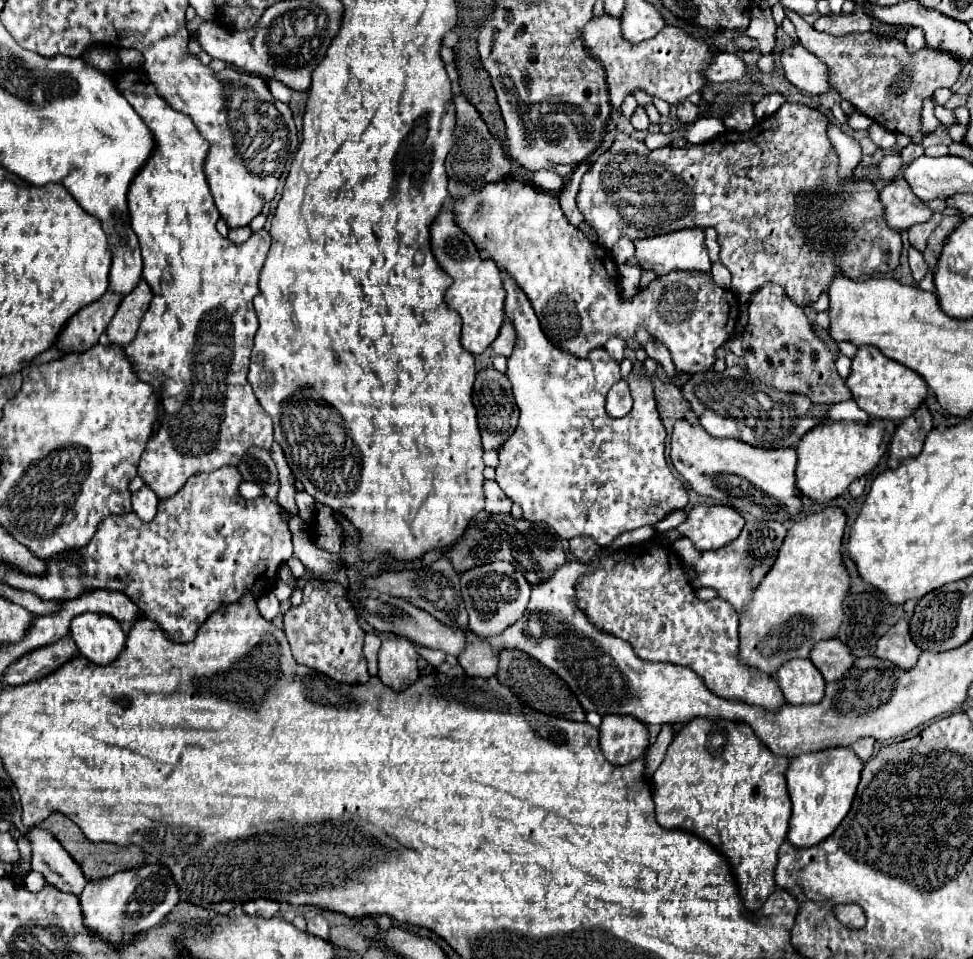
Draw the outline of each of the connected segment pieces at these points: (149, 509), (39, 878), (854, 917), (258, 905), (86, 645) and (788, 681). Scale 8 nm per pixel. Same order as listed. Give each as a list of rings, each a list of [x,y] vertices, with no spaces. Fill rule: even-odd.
[[[142,487],[132,495],[132,511],[142,519],[142,521],[152,521],[156,515],[156,505],[158,497],[150,487]]]
[[[32,871],[32,873],[28,873],[24,885],[28,887],[28,891],[38,893],[38,891],[42,891],[42,887],[46,885],[46,881],[44,881],[44,875],[36,875],[36,871]]]
[[[850,903],[850,905],[840,905],[840,907],[836,909],[836,915],[838,915],[838,919],[840,919],[846,927],[860,929],[860,927],[866,925],[866,915],[864,915],[864,911],[862,911],[858,905],[854,905],[854,903]]]
[[[252,899],[248,903],[242,905],[244,913],[246,915],[258,915],[258,917],[274,917],[278,915],[278,909],[280,909],[280,903],[276,901],[270,901],[270,899]]]
[[[80,613],[70,623],[70,635],[78,651],[96,665],[106,665],[118,657],[126,635],[118,621],[104,613]]]
[[[790,659],[776,671],[778,687],[790,705],[816,703],[824,695],[824,679],[808,659]]]

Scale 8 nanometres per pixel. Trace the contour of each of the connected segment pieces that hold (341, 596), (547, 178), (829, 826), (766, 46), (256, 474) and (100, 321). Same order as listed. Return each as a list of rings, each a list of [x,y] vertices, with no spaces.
[[[308,580],[304,585],[304,601],[284,613],[284,633],[298,663],[308,665],[334,681],[360,685],[370,679],[362,655],[364,631],[358,625],[356,613],[346,601],[345,593],[345,588],[334,580]]]
[[[536,171],[532,181],[536,188],[550,193],[558,193],[564,187],[564,179],[560,179],[560,175],[554,171]]]
[[[850,747],[824,749],[816,753],[804,753],[790,759],[786,771],[788,795],[792,801],[792,817],[788,829],[788,841],[796,847],[812,847],[822,843],[850,811],[856,787],[860,783],[862,763],[852,755]]]
[[[760,3],[758,15],[752,15],[752,23],[746,31],[752,39],[758,41],[758,49],[762,55],[770,55],[776,43],[776,23],[768,11],[766,3]]]
[[[250,447],[244,457],[238,463],[238,471],[244,477],[244,481],[252,481],[258,483],[266,497],[276,499],[278,495],[278,473],[276,473],[276,465],[270,457],[268,449],[260,449],[260,447]]]
[[[106,291],[100,299],[80,309],[60,333],[56,347],[66,349],[68,353],[84,353],[94,347],[98,343],[98,337],[106,331],[106,325],[112,321],[120,299],[120,295]]]

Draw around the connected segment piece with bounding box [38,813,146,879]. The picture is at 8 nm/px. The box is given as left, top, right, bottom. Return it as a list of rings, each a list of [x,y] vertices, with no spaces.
[[[52,813],[42,825],[46,831],[52,831],[52,835],[62,843],[62,847],[70,853],[70,857],[80,865],[80,869],[84,871],[86,879],[106,879],[112,877],[118,871],[126,871],[126,869],[136,869],[142,867],[146,863],[146,853],[136,847],[136,845],[128,845],[128,847],[120,847],[120,845],[112,845],[112,843],[92,843],[84,837],[84,833],[80,831],[80,827],[76,827],[66,815],[60,813]]]

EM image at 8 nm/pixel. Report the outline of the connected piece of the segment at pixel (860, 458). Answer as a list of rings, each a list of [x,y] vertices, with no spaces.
[[[876,419],[870,421],[868,425],[852,423],[852,421],[832,421],[808,431],[796,445],[798,491],[816,503],[828,503],[840,497],[854,479],[868,475],[878,465],[882,457],[882,449],[880,449],[882,435],[884,435],[884,427]]]

